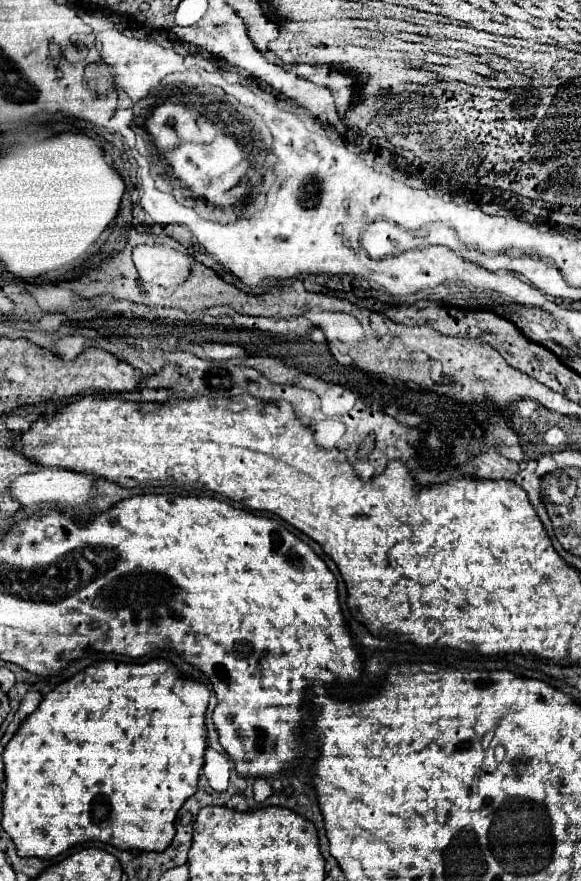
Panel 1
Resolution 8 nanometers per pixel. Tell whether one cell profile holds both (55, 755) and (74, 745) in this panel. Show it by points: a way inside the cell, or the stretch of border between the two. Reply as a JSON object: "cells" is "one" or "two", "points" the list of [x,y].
{"cells":"one","points":[[63,748]]}

